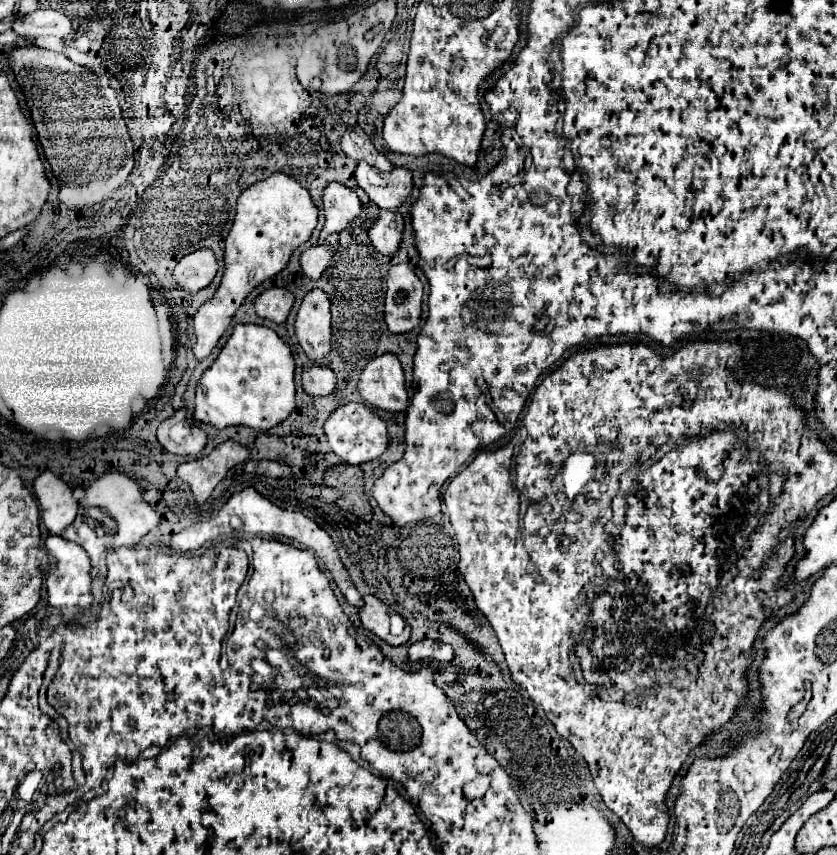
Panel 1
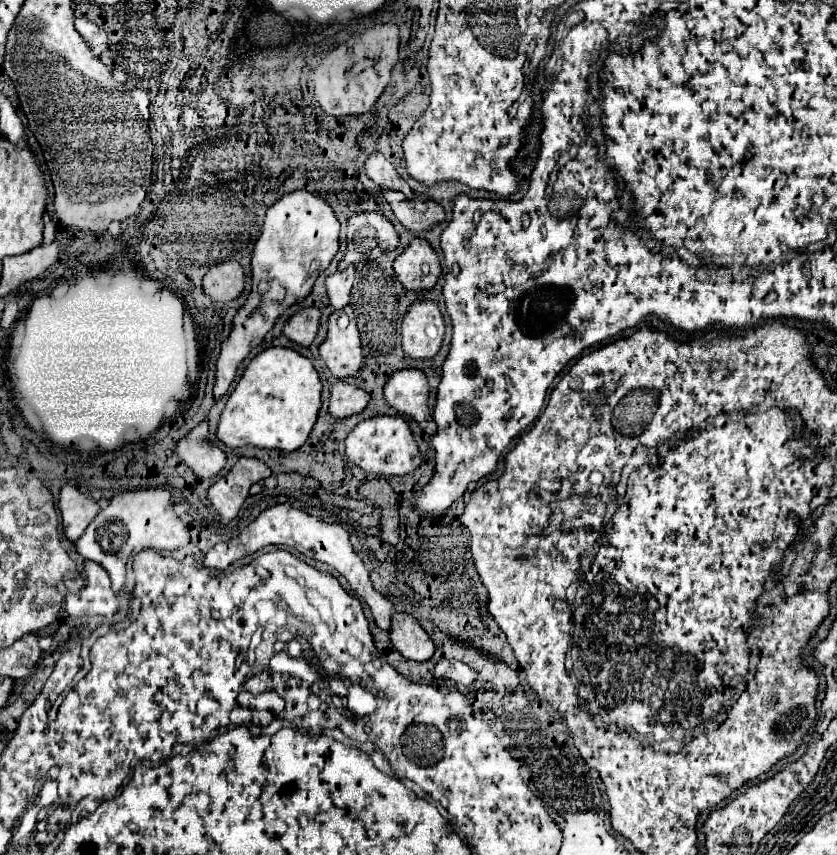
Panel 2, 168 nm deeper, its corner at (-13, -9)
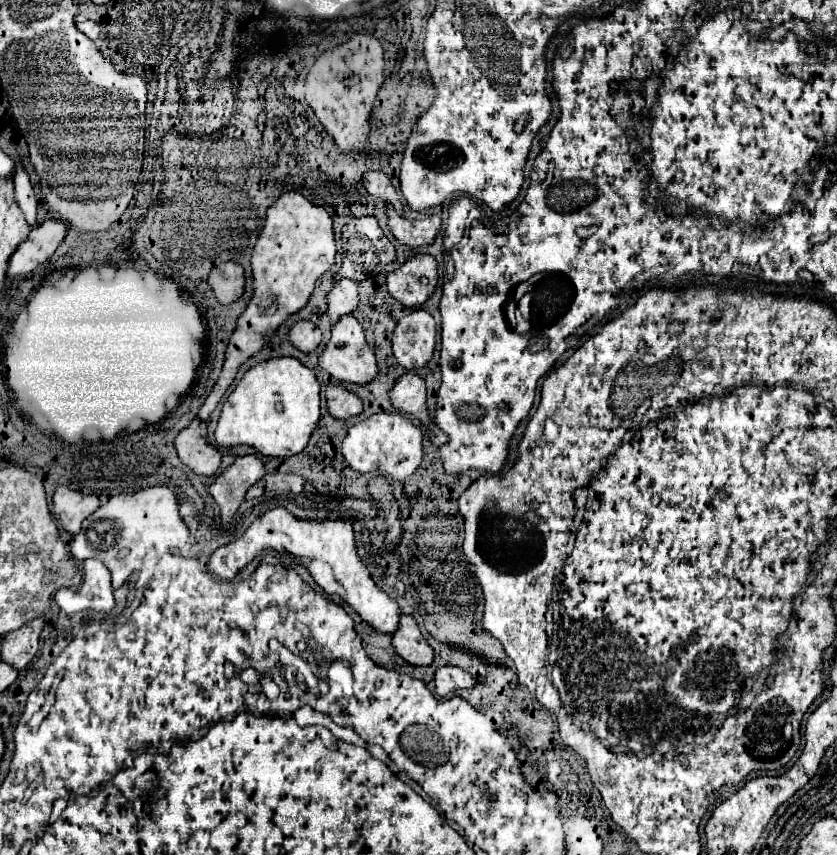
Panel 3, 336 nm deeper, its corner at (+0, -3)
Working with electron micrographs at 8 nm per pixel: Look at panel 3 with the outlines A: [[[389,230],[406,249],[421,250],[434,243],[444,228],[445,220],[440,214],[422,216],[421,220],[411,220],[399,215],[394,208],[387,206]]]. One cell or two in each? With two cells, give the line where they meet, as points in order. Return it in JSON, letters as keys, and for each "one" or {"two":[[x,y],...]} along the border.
{"A":"one"}

